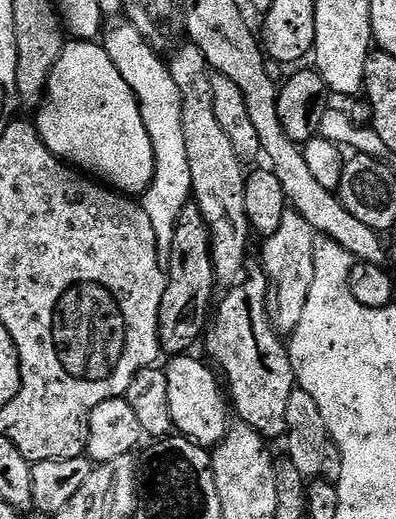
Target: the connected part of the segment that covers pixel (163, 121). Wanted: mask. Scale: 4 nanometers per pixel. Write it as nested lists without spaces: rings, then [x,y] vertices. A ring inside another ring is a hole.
[[[125,21],[121,25],[122,27],[111,29],[109,27],[104,32],[103,46],[105,52],[115,61],[115,69],[119,69],[123,81],[127,81],[127,85],[131,85],[137,102],[141,105],[143,125],[147,125],[147,137],[151,137],[151,149],[155,153],[155,177],[153,178],[153,186],[140,196],[139,202],[147,213],[147,217],[151,217],[151,225],[155,229],[155,237],[157,238],[159,261],[165,265],[171,257],[171,243],[175,236],[177,218],[180,211],[191,203],[193,193],[191,165],[187,165],[187,145],[183,141],[183,101],[179,97],[179,88],[175,86],[175,81],[171,81],[171,73],[166,60],[140,35],[139,30],[135,29],[132,24]]]

